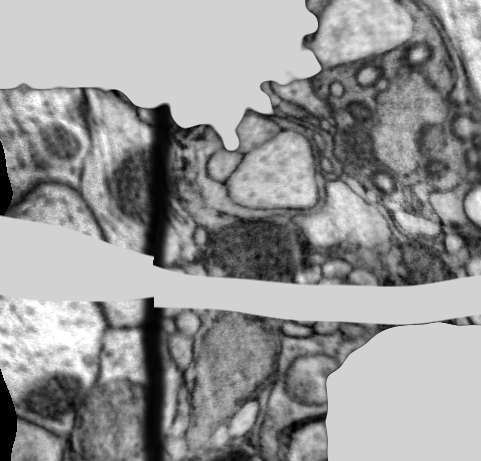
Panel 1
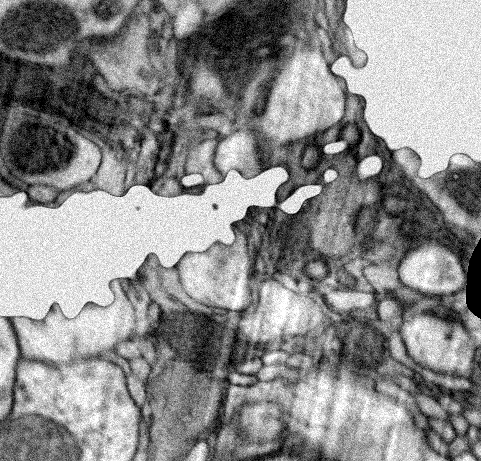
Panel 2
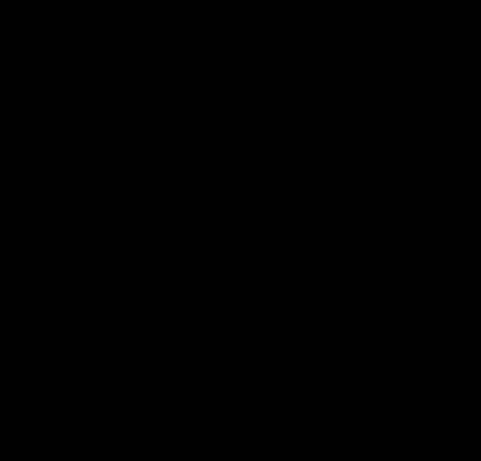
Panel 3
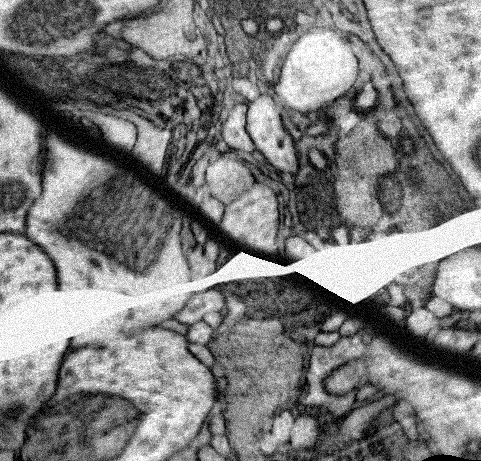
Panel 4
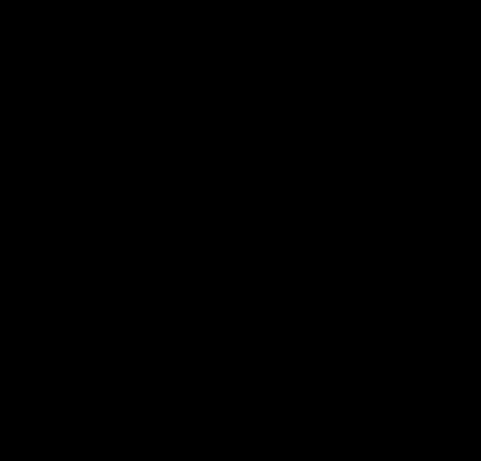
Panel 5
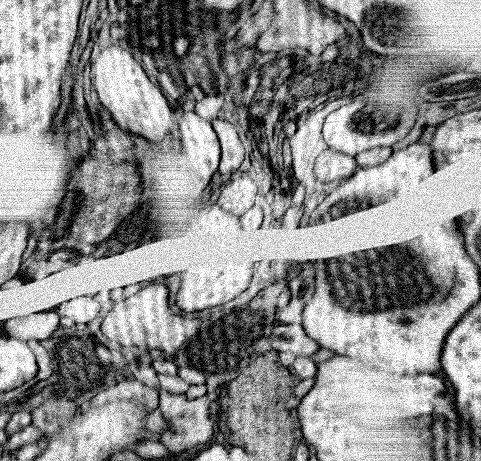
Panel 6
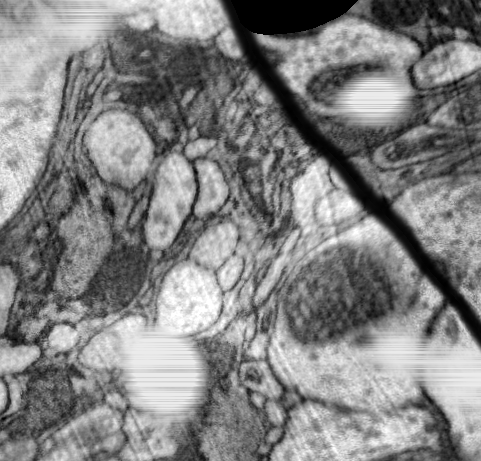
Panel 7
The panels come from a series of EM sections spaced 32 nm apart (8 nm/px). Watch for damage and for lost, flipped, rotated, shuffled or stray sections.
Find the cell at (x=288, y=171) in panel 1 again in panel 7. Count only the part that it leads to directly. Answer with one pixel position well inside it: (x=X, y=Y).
(x=189, y=303)

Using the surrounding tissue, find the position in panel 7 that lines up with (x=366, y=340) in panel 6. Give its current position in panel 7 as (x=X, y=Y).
(x=333, y=375)

